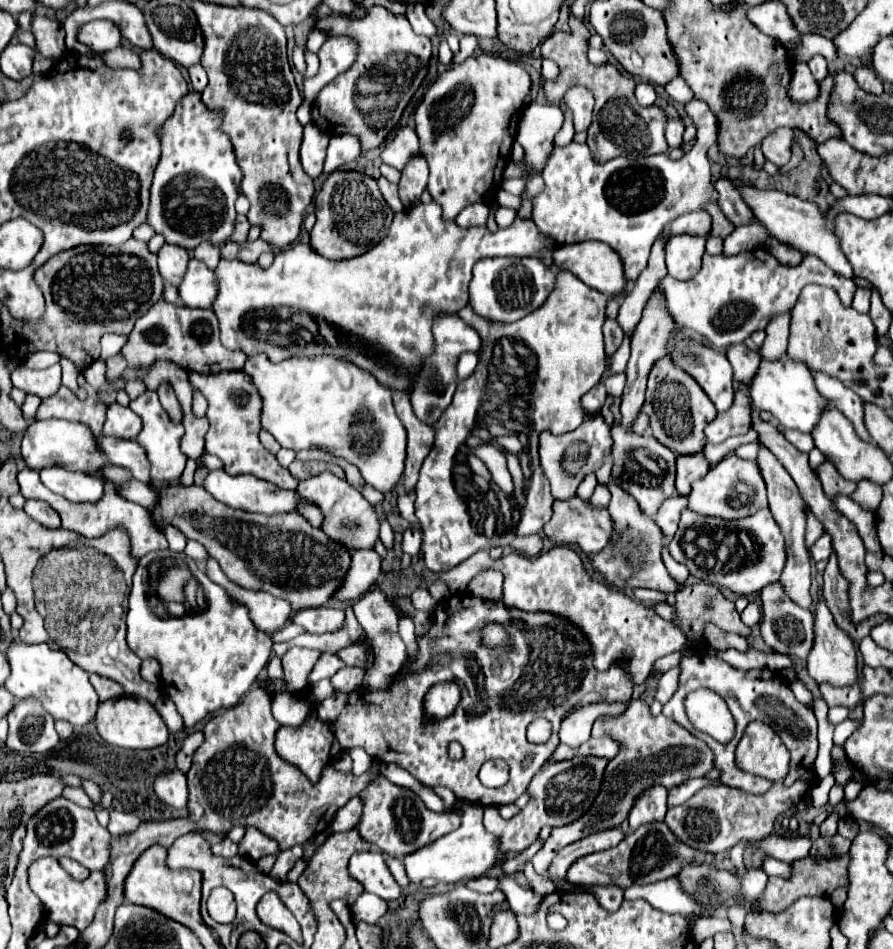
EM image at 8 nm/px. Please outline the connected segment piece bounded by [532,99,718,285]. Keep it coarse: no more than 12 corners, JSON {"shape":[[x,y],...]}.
{"shape":[[716,117],[680,161],[600,165],[554,147],[532,221],[556,245],[590,239],[634,285],[662,227],[718,201],[706,159]]}

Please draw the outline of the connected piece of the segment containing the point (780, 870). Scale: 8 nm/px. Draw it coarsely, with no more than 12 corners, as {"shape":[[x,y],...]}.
{"shape":[[774,857],[762,859],[768,875],[788,875],[790,865]]}

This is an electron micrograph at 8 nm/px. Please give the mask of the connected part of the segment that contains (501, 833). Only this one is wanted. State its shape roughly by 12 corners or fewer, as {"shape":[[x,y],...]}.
{"shape":[[608,759],[546,763],[530,801],[506,821],[484,813],[502,853],[526,851],[540,829],[592,807]]}

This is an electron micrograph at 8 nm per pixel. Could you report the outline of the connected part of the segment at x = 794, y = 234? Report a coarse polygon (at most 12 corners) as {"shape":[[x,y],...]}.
{"shape":[[744,187],[772,237],[852,279],[834,225],[814,203]]}

